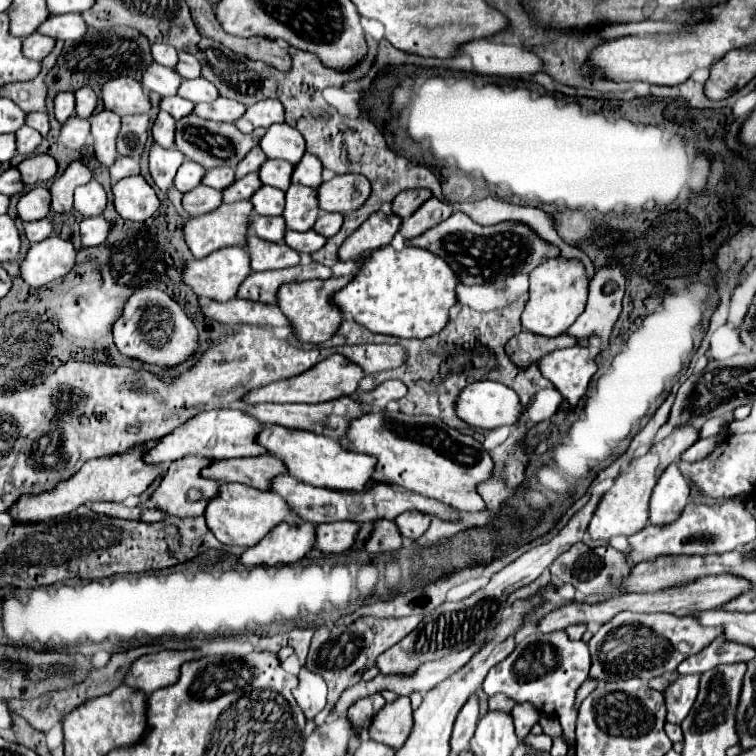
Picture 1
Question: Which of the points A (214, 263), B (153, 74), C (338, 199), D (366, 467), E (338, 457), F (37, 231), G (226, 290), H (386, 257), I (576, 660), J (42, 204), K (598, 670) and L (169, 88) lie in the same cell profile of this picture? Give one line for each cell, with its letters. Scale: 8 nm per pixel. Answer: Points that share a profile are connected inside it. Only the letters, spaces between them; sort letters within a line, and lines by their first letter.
A G
B L
C
D E
F
H
I
J
K

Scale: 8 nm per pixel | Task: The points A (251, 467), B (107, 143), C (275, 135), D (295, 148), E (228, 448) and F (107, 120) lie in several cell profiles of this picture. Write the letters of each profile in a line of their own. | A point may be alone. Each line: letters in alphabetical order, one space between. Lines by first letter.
A
B F
C D
E

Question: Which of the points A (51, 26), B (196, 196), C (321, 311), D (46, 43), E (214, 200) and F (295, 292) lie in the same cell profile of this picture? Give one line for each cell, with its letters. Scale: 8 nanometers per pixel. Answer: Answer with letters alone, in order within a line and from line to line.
A
B E
C F
D

